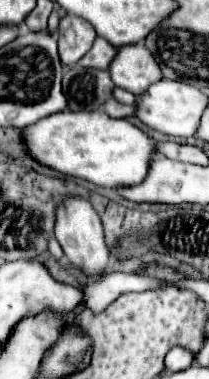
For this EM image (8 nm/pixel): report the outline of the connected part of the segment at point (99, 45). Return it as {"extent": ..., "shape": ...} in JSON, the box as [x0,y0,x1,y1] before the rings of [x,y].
{"extent":[80,38,116,70],"shape":[[[96,38],[96,42],[94,42],[94,46],[92,46],[92,50],[80,60],[80,64],[84,66],[84,68],[102,68],[102,70],[108,70],[110,68],[110,62],[114,60],[114,56],[116,56],[116,48],[114,46],[110,46],[104,38]]]}

